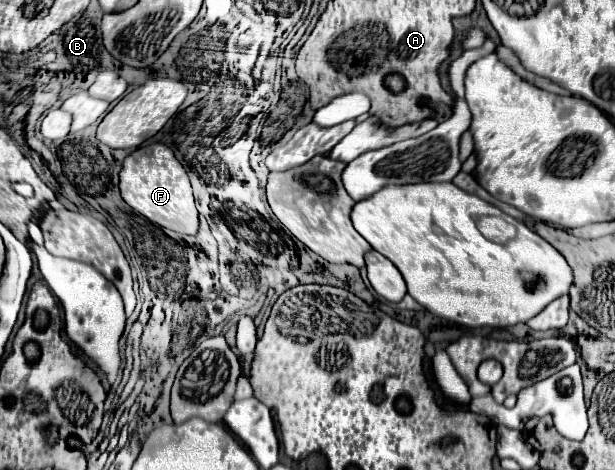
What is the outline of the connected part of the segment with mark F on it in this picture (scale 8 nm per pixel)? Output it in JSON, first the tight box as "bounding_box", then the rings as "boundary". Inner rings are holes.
{"bounding_box":[119,142,199,234],"boundary":[[[161,142],[139,146],[133,150],[119,172],[119,190],[123,200],[149,222],[161,228],[169,228],[179,234],[197,234],[199,212],[195,206],[191,182],[183,164],[175,158],[175,152]]]}

